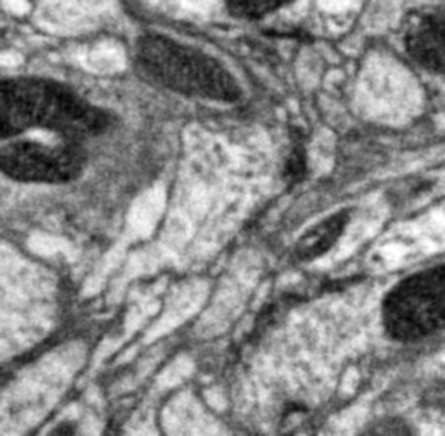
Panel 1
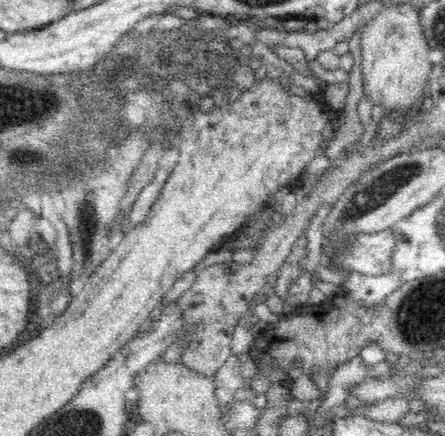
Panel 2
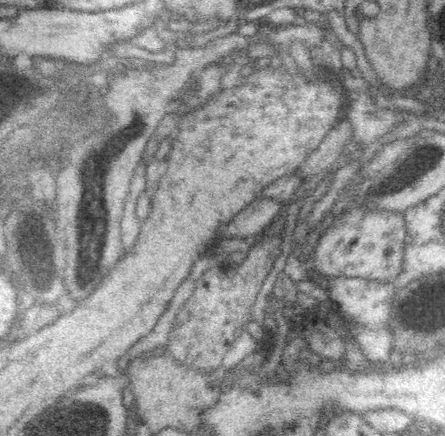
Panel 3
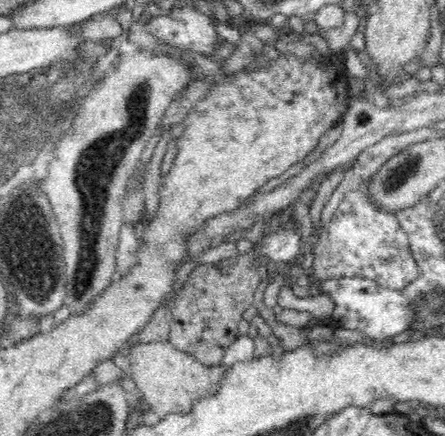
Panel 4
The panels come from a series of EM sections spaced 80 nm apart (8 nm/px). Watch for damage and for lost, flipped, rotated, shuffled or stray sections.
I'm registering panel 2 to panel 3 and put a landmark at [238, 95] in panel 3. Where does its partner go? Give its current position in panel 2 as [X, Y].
[242, 90]

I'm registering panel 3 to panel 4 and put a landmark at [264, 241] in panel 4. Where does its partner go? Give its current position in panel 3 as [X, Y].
[260, 249]

